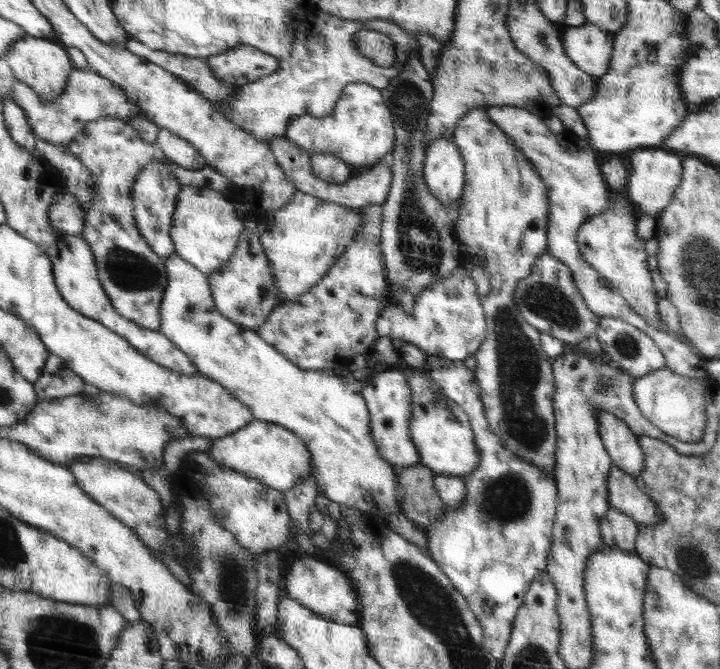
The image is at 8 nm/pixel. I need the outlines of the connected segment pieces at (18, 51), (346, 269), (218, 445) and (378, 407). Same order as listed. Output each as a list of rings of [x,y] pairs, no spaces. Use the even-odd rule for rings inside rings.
[[[28,34],[10,46],[4,59],[8,62],[14,78],[26,82],[46,102],[58,102],[58,98],[65,93],[66,82],[74,68],[64,45],[54,38],[38,38]]]
[[[370,204],[360,208],[365,226],[357,238],[350,243],[338,261],[328,270],[324,278],[309,291],[298,296],[293,303],[278,305],[258,328],[260,338],[270,343],[289,362],[302,370],[337,368],[341,358],[355,357],[371,352],[379,338],[376,321],[382,309],[391,299],[383,257],[381,254],[382,204]]]
[[[254,419],[240,430],[214,439],[208,453],[220,465],[226,465],[252,477],[270,488],[285,492],[302,482],[311,468],[311,454],[306,443],[294,431],[279,424]]]
[[[382,368],[362,388],[362,396],[370,413],[370,431],[378,453],[400,468],[420,464],[418,449],[410,437],[410,414],[412,414],[412,389],[408,382],[412,370]]]

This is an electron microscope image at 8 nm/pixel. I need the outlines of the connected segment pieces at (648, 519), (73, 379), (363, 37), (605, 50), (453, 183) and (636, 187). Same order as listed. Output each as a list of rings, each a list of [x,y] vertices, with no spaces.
[[[613,465],[608,472],[608,496],[612,509],[632,515],[638,526],[653,525],[662,519],[655,503],[642,492],[636,478]]]
[[[49,353],[45,373],[33,385],[41,401],[80,395],[88,388],[86,381],[74,373],[64,359],[52,353]]]
[[[362,30],[357,34],[357,46],[366,58],[378,66],[390,67],[396,61],[394,42],[385,34]]]
[[[585,23],[568,28],[561,41],[570,60],[582,72],[598,78],[606,74],[612,57],[614,34]]]
[[[453,135],[430,141],[425,148],[424,178],[430,193],[447,208],[464,188],[464,161]]]
[[[664,149],[640,150],[625,155],[629,174],[626,195],[632,201],[634,209],[640,215],[658,216],[674,196],[674,191],[682,180],[682,160],[684,154]]]

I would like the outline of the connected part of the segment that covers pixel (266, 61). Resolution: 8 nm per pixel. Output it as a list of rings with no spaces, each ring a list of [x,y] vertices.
[[[246,44],[203,60],[218,80],[234,86],[235,90],[258,78],[274,74],[279,62],[276,57]]]

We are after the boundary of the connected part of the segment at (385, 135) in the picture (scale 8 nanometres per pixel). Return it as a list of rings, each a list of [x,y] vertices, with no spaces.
[[[352,82],[343,88],[329,115],[316,118],[308,115],[294,117],[286,128],[286,138],[309,153],[334,153],[350,166],[372,166],[392,152],[394,146],[392,115],[378,88],[366,82]]]

